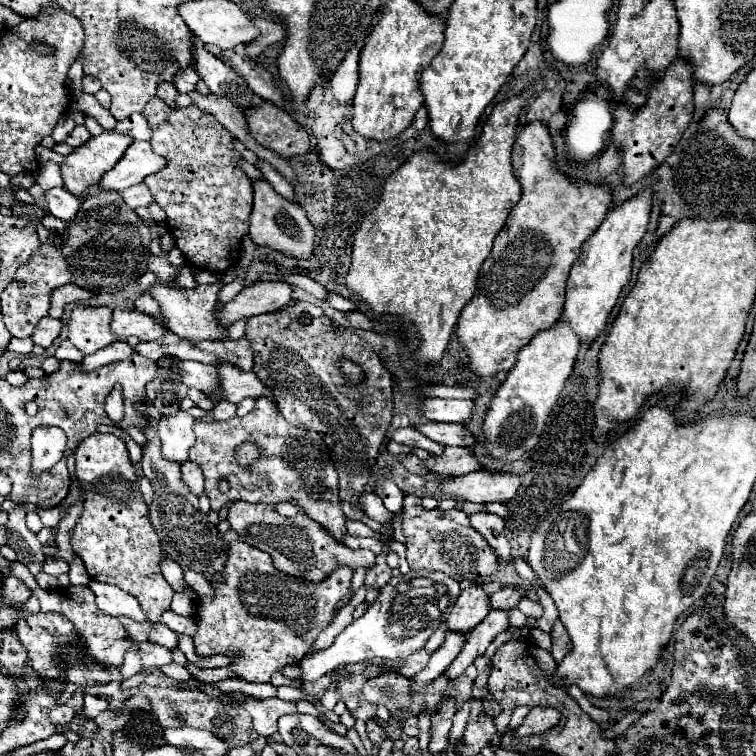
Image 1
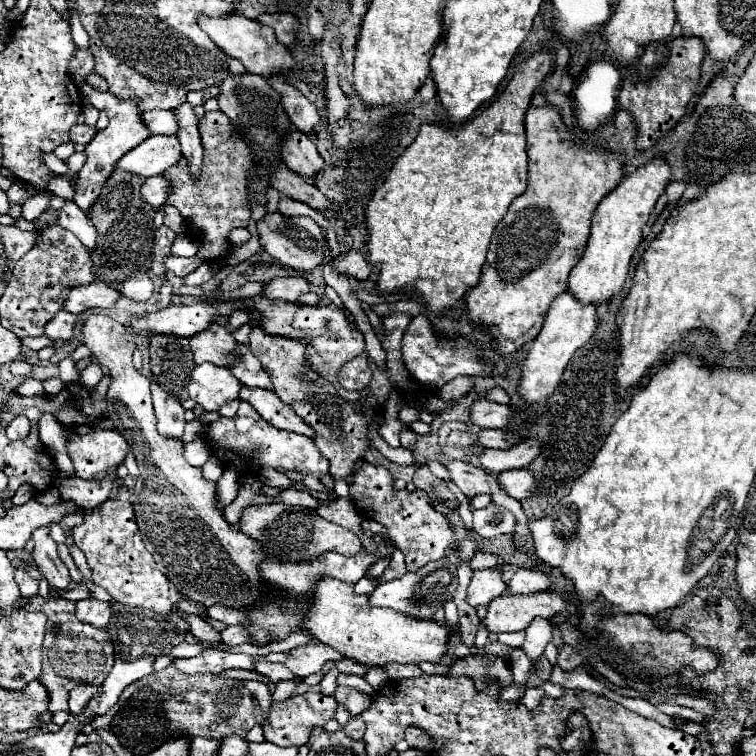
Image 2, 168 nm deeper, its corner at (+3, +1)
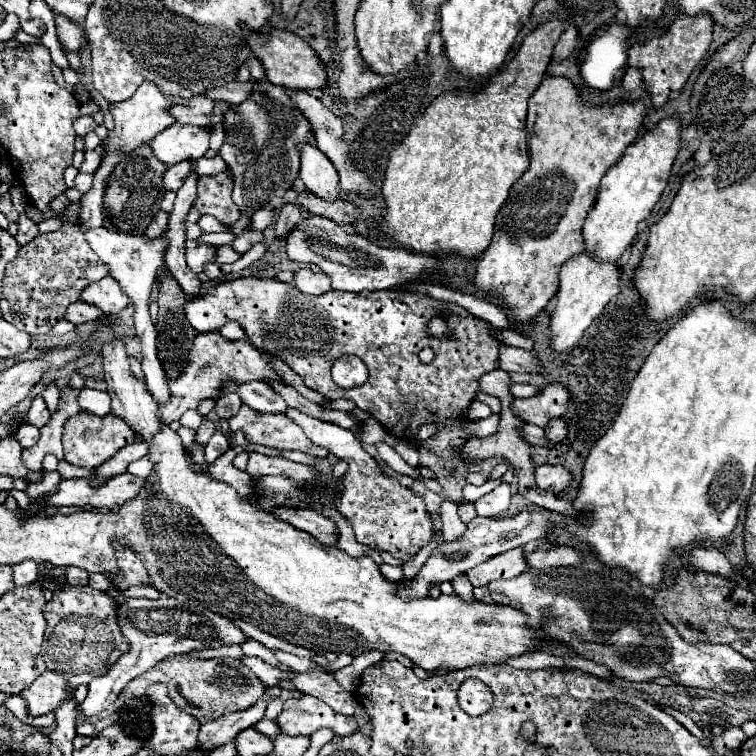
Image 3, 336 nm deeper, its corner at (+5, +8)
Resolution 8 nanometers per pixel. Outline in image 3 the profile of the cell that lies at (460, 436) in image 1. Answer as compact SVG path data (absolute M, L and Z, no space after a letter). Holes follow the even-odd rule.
M523 424L519 428L519 436L523 440L527 440L531 446L549 446L545 434L543 434L543 428L537 428L537 426L531 426L531 424Z

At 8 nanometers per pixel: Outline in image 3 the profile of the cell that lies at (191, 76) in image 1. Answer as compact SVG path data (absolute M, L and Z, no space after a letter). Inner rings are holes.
M249 80L249 82L245 82L245 84L239 84L239 82L229 82L229 84L223 84L221 88L213 88L213 90L209 90L209 92L205 92L203 96L207 96L207 98L213 98L213 100L219 100L219 98L223 98L223 100L227 100L229 104L241 104L245 98L247 98L247 94L249 94L249 90L253 88L253 82Z

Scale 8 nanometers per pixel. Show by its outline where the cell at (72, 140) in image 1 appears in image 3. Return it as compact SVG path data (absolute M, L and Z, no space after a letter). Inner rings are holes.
M81 116L73 122L73 128L77 132L77 136L87 136L89 132L93 132L97 126L97 122L93 120L93 116Z

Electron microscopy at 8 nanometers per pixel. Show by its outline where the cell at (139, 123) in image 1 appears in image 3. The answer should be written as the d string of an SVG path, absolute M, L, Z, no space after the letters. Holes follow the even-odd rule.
M205 96L187 98L187 104L175 104L169 110L169 116L175 118L177 124L195 124L195 126L207 126L223 122L223 114L213 112L213 100Z

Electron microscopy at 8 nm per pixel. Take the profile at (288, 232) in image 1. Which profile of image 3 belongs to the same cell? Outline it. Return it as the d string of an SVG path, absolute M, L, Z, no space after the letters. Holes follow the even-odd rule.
M313 214L285 236L285 250L287 256L295 262L319 266L321 272L331 278L332 290L347 292L395 288L411 280L419 280L423 276L423 270L437 268L435 260L425 254L407 252L405 248L381 248L357 232L345 230L333 220Z

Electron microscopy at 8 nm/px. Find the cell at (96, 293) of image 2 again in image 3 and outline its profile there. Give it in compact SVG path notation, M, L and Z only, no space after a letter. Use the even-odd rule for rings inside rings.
M105 276L99 282L93 282L93 284L85 286L81 296L79 296L79 300L101 308L105 314L117 314L129 304L125 294L121 292L119 282L115 282L109 276Z

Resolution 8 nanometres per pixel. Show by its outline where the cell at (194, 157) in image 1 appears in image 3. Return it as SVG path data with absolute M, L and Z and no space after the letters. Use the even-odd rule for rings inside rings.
M229 168L215 176L201 176L193 208L199 210L201 214L215 216L225 226L235 224L241 212L231 200L231 186L233 186L233 178Z

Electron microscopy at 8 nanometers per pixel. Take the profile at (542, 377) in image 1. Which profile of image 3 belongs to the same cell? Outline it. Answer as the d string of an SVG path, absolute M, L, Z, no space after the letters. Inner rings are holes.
M585 252L565 262L559 272L559 288L553 300L553 312L551 312L551 324L549 324L549 330L553 336L551 350L561 354L573 348L575 342L583 336L583 332L591 326L591 322L603 312L607 302L617 294L619 294L617 264L599 262Z

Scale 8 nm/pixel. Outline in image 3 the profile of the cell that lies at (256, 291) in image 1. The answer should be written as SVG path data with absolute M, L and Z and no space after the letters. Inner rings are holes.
M299 268L295 272L295 288L303 294L325 294L331 286L331 280L325 278L323 272L313 272L311 268Z

